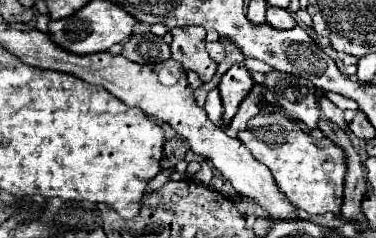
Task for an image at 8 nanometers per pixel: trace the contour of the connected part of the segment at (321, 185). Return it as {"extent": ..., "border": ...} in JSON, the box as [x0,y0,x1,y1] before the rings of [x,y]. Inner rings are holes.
{"extent":[238,114,346,216],"border":[[[258,114],[248,122],[248,128],[238,134],[252,156],[270,168],[278,188],[286,198],[300,210],[308,214],[332,212],[340,216],[344,200],[344,178],[346,178],[346,152],[342,146],[334,144],[330,138],[312,138],[300,126],[286,120],[282,114]]]}

